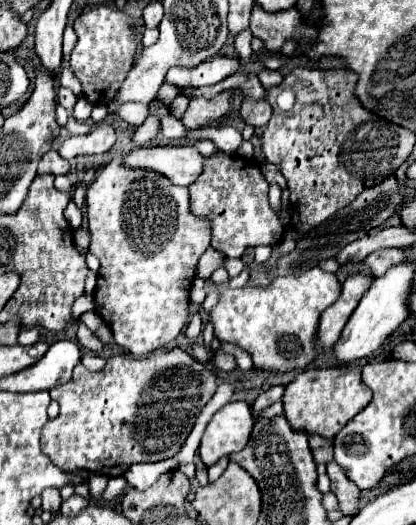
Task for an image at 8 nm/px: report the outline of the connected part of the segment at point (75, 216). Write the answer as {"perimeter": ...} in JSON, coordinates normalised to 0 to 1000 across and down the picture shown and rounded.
{"perimeter":[[[168,381],[166,389],[161,390],[154,402],[154,411],[173,436],[188,436],[195,432],[200,417],[197,404],[180,390],[175,381]]]}

